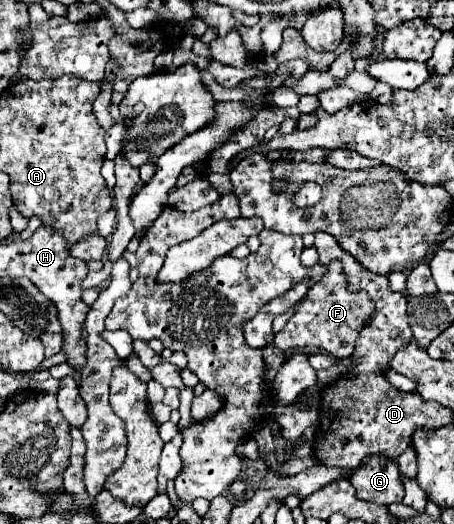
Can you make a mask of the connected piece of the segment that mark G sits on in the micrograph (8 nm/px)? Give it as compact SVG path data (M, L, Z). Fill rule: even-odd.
M368 458L362 468L358 468L350 482L354 484L358 496L362 500L374 502L374 504L394 504L402 502L404 488L400 480L398 464L384 458Z

